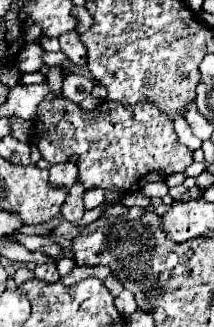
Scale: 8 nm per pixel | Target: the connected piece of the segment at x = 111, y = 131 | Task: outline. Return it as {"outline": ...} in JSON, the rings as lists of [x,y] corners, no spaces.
{"outline":[[[50,92],[36,108],[36,116],[32,118],[32,126],[34,126],[34,130],[32,130],[30,142],[36,148],[40,148],[42,158],[48,160],[50,164],[70,162],[72,156],[78,156],[76,166],[78,166],[78,174],[80,174],[80,182],[82,182],[84,190],[102,188],[102,190],[118,190],[118,192],[126,192],[126,194],[138,192],[150,180],[152,182],[166,180],[170,174],[184,172],[194,162],[192,160],[194,152],[178,142],[172,120],[148,102],[138,102],[132,108],[124,108],[118,102],[108,100],[108,102],[102,102],[96,110],[88,112],[88,110],[82,110],[80,104],[74,104],[68,98],[64,98],[62,92],[58,96],[54,96]]]}

